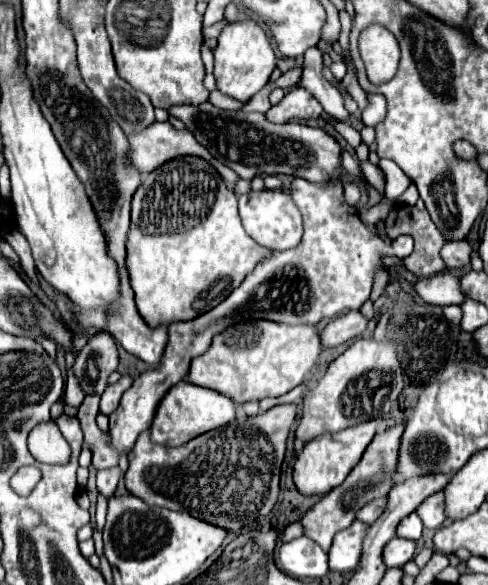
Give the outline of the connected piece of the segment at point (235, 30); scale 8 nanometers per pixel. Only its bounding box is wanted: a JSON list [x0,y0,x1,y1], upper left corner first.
[214,16,276,102]

